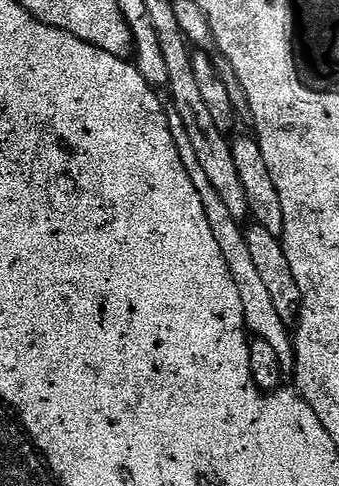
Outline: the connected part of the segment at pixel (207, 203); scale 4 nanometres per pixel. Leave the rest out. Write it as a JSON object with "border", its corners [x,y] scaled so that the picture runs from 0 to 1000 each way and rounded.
{"border":[[[590,333],[581,335],[587,348],[552,348],[558,360],[593,360],[593,387],[581,393],[599,414],[599,430],[611,438],[611,455],[622,455],[622,479],[634,479],[634,496],[646,496],[646,512],[658,519],[658,529],[670,537],[670,553],[681,553],[681,570],[693,570],[693,586],[705,586],[705,611],[717,617],[717,644],[723,646],[723,671],[740,671],[740,652],[752,648],[752,675],[758,673],[841,673],[835,689],[858,689],[855,675],[823,652],[811,638],[811,626],[799,619],[799,603],[785,595],[770,564],[752,553],[749,537],[737,514],[729,512],[729,496],[714,461],[678,440],[667,418],[646,405],[643,391],[622,381],[619,366],[611,364],[608,350],[596,346]]]}

